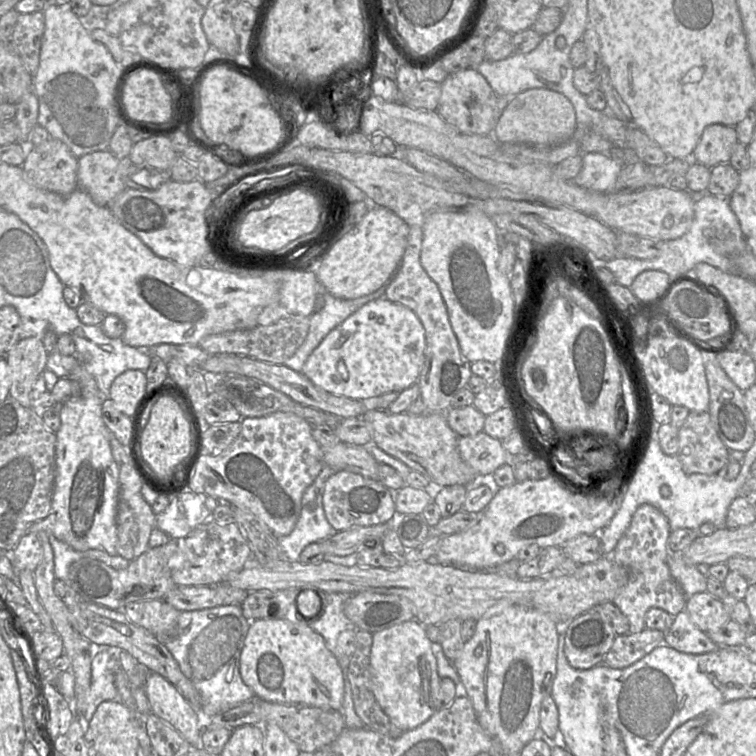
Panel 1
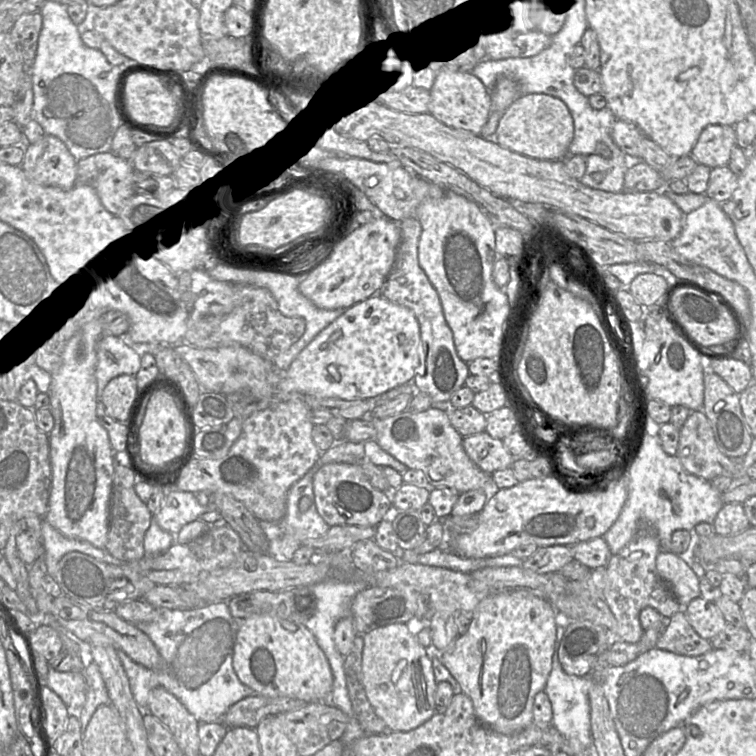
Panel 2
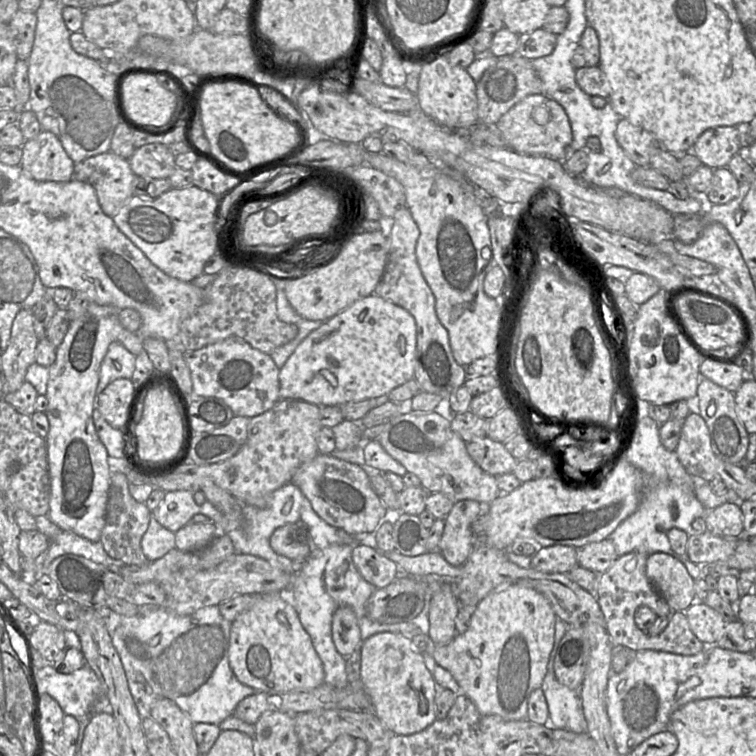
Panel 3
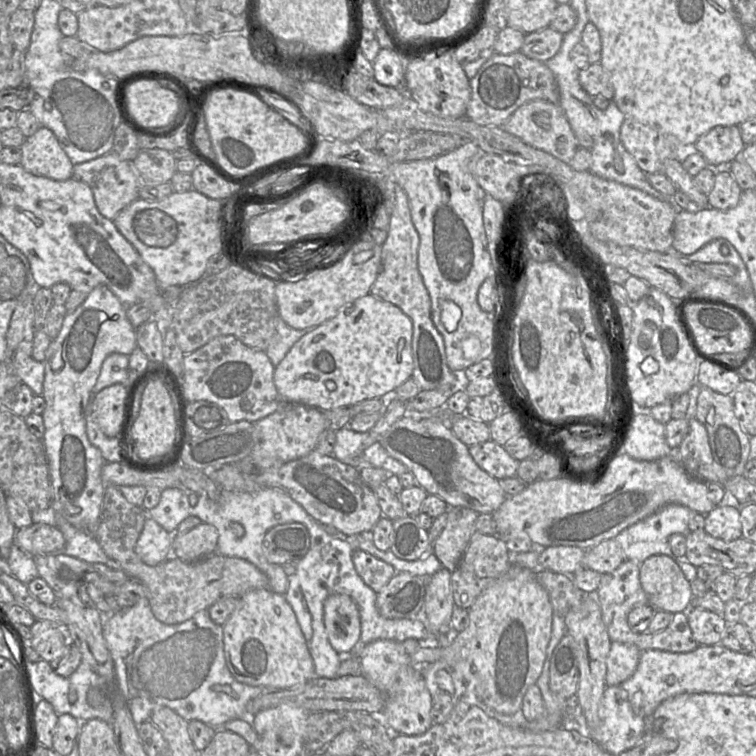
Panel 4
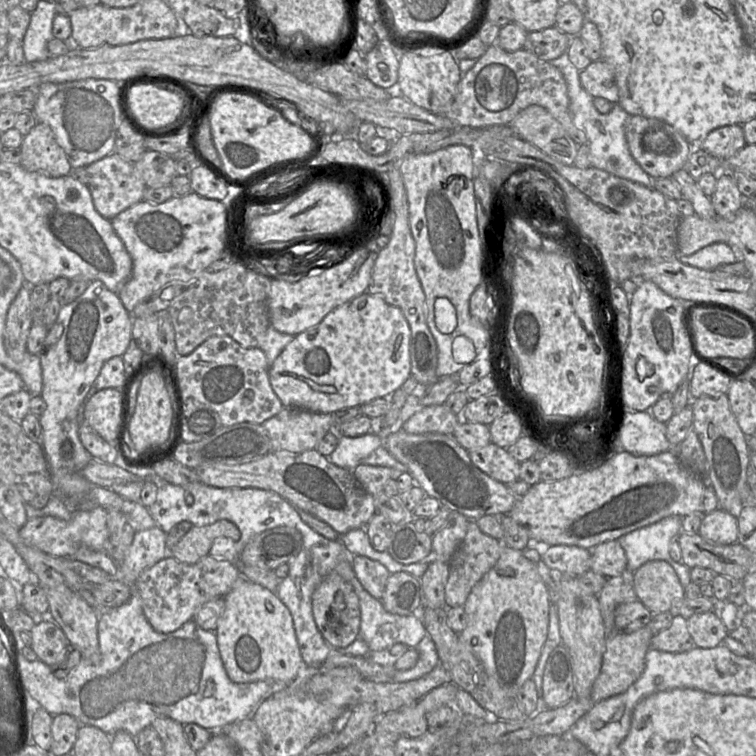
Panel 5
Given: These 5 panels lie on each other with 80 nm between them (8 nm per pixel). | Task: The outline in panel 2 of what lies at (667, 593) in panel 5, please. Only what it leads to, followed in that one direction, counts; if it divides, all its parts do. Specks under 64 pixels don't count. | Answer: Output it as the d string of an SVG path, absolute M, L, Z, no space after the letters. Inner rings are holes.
M661 550L656 557L656 569L682 607L701 596L700 579L679 555Z

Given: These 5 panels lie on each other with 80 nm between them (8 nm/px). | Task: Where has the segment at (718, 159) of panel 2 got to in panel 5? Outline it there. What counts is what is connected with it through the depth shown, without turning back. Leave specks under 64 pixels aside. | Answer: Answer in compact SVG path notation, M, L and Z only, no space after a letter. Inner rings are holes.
M727 125L712 130L703 140L701 149L721 159L735 155L746 145L742 126Z

